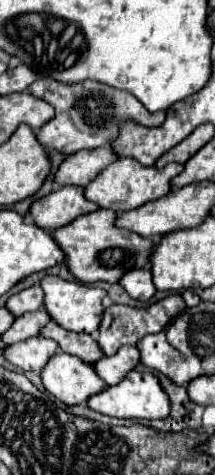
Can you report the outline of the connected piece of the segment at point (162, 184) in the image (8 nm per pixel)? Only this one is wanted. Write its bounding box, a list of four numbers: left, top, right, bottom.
[84,157,184,211]

